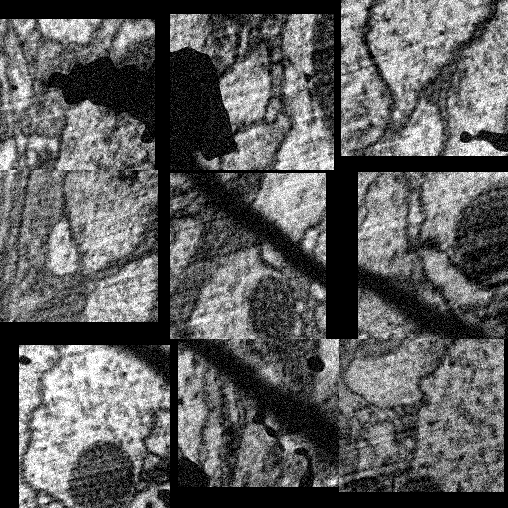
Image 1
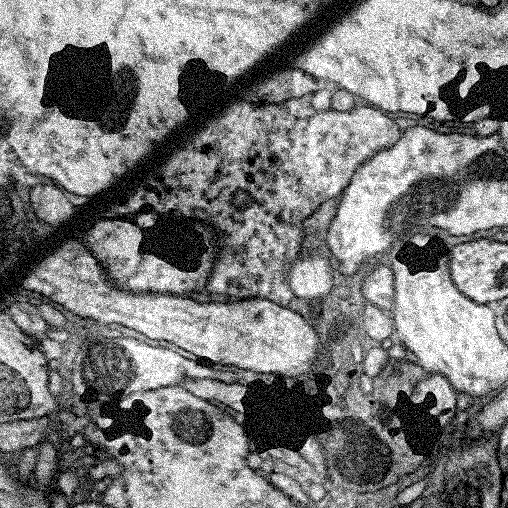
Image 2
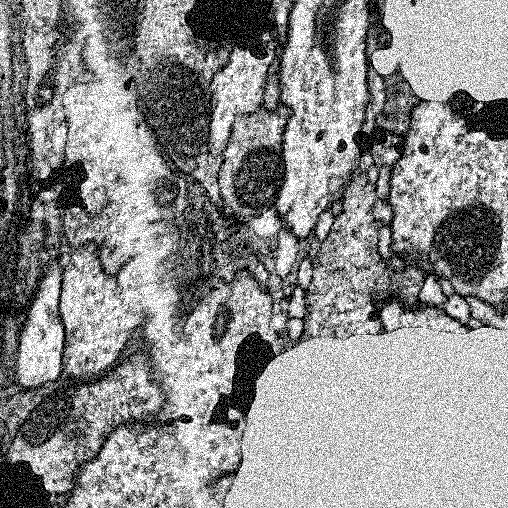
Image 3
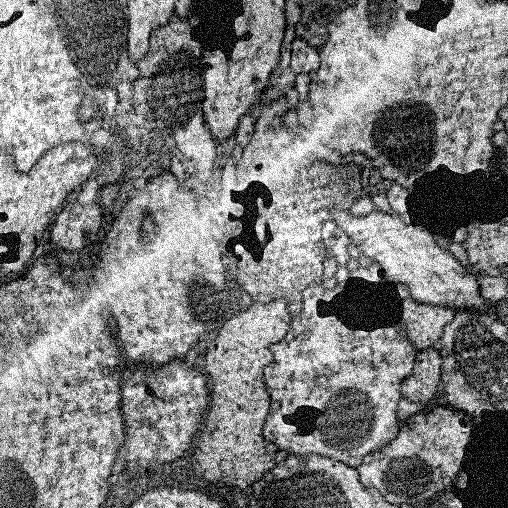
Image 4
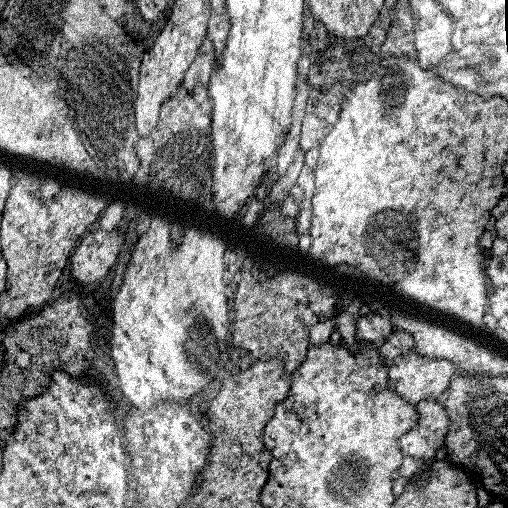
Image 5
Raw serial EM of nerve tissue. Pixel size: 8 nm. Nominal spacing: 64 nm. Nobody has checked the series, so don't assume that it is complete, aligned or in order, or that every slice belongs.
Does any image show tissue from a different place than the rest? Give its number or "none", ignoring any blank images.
2

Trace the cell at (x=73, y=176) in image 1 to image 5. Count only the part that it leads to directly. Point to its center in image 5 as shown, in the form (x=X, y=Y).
(x=37, y=237)

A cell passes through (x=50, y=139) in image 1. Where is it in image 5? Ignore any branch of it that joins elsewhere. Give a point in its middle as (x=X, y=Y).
(x=313, y=132)

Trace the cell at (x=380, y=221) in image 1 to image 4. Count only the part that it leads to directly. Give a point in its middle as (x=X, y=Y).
(x=278, y=250)

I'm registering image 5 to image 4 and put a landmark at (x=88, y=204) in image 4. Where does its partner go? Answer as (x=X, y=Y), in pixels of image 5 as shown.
(x=120, y=224)

